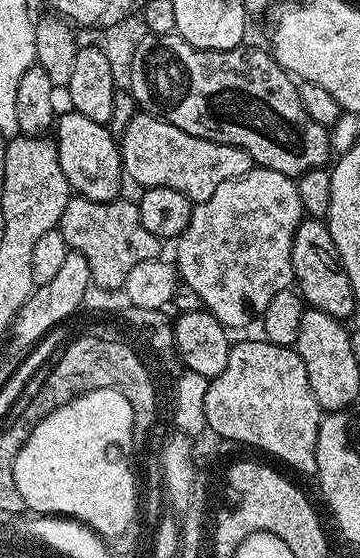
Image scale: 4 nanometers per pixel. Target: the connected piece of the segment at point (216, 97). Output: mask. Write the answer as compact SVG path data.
M175 32L162 34L160 36L144 35L141 36L140 41L136 45L132 68L127 70L126 77L128 77L129 83L127 82L127 84L130 86L132 98L134 98L137 106L139 106L141 110L158 117L163 117L165 121L174 123L174 127L178 127L182 131L186 131L195 137L210 139L214 143L226 143L234 147L242 147L242 151L249 153L252 156L253 162L255 162L259 168L282 171L282 175L295 179L311 169L325 168L325 166L329 164L330 158L333 156L334 152L331 147L329 130L322 123L314 123L314 119L310 119L306 115L306 107L302 107L302 99L300 98L297 82L294 80L292 74L287 73L287 71L272 58L272 54L267 48L259 49L256 45L245 43L239 45L236 49L210 51L209 49L194 48L190 43L186 43L186 39L182 39Z

